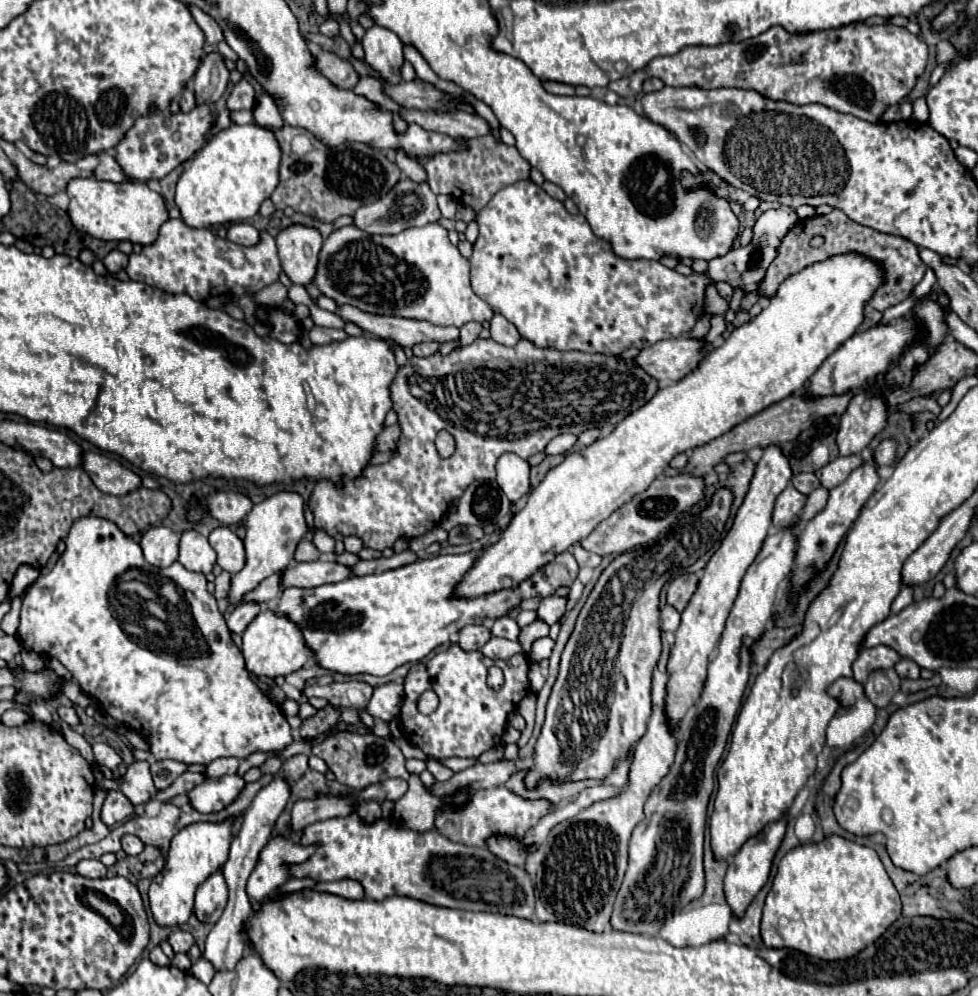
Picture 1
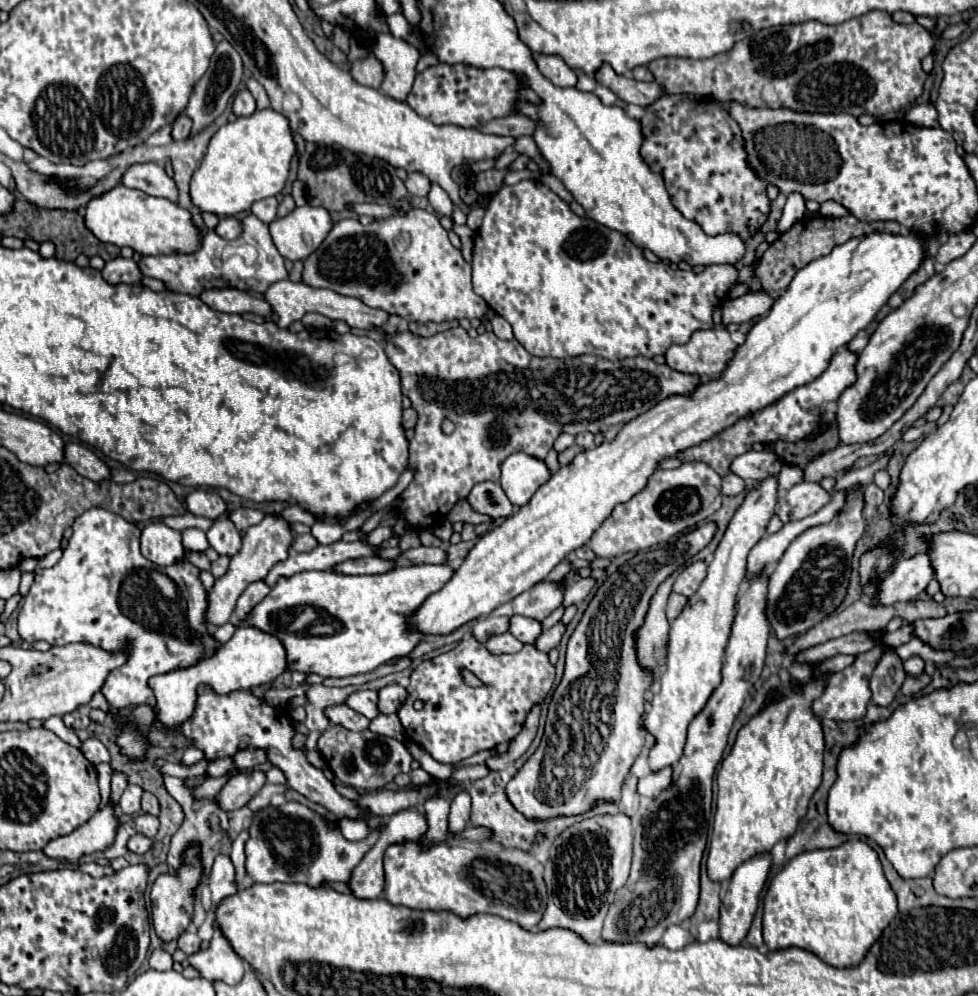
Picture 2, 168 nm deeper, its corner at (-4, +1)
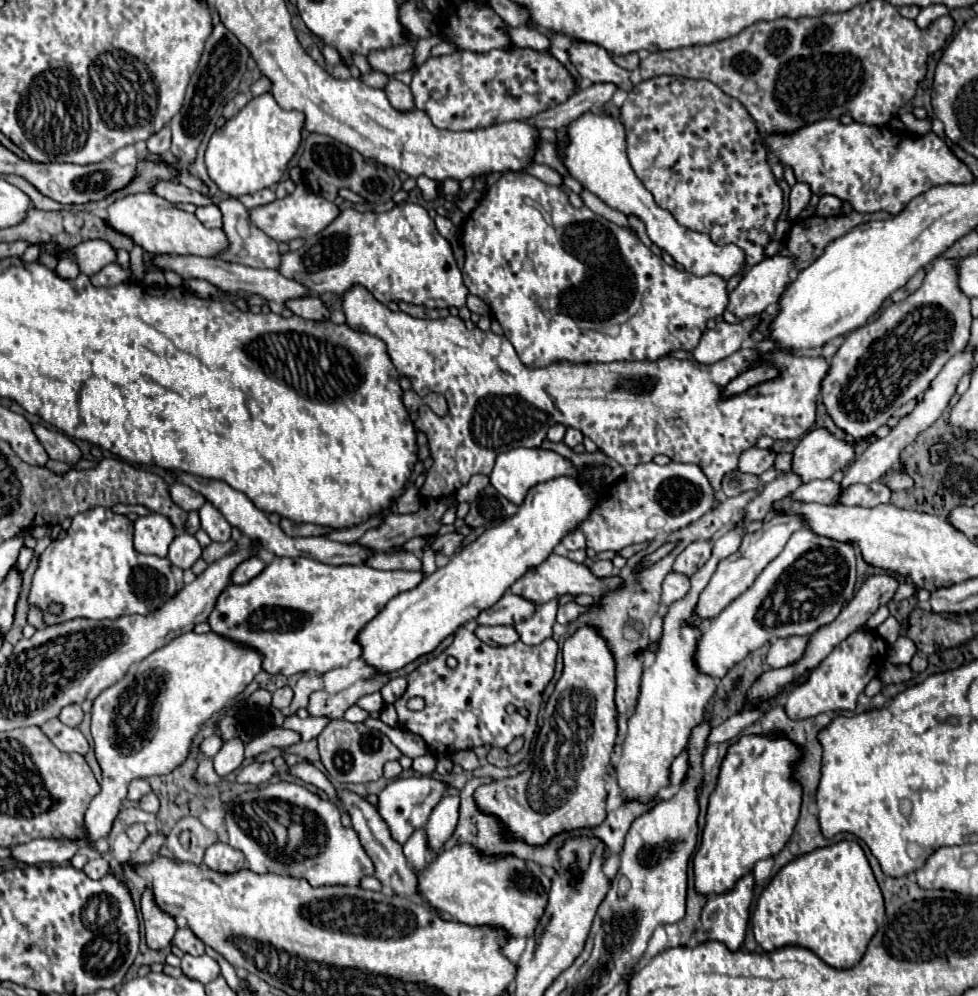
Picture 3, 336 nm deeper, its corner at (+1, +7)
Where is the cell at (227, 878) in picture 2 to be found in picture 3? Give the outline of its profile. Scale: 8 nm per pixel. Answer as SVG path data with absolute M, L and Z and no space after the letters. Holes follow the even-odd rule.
M216 842L206 850L204 864L214 872L234 874L234 872L238 872L238 870L242 870L246 866L246 860L244 860L244 854L234 850L230 844Z

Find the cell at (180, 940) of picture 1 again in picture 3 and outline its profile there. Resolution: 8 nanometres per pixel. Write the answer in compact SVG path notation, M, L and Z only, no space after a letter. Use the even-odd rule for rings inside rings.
M180 928L180 930L174 934L172 944L178 946L182 952L192 954L192 956L204 954L204 942L202 942L190 928Z

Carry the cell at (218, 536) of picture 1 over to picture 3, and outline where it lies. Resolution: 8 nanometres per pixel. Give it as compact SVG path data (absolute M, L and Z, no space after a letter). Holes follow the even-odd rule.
M206 502L200 510L200 522L202 522L202 530L212 538L212 542L228 542L230 540L230 532L232 526L228 524L228 520L222 516L222 512L212 506L210 502Z

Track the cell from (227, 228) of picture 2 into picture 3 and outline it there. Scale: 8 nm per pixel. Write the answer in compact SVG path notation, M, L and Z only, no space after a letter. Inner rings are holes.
M208 204L208 206L200 206L196 210L196 216L198 220L208 226L208 228L222 228L222 212L218 206L214 204Z

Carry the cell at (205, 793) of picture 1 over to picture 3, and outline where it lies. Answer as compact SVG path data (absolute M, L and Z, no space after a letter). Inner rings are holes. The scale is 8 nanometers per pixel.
M252 762L240 770L236 782L262 784L262 782L268 782L274 774L276 774L276 768L272 766L272 762Z

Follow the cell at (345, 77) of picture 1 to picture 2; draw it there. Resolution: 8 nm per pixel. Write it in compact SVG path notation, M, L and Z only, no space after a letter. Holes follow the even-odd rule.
M371 52L367 58L353 62L351 76L359 84L365 84L365 86L371 86L371 88L379 88L381 82L383 82L383 64Z

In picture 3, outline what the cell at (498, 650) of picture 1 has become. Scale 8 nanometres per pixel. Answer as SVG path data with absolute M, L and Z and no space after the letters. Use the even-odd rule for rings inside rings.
M478 626L476 636L486 644L498 644L498 646L510 646L518 642L518 634L512 626Z

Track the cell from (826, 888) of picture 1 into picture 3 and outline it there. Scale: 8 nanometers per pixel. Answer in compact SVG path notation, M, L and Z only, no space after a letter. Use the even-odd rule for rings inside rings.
M842 840L826 848L816 848L780 868L780 872L770 880L766 890L760 894L752 918L754 936L762 950L776 950L782 946L804 946L832 968L852 968L856 962L860 962L870 938L876 934L882 922L882 890L872 874L864 850L854 840Z

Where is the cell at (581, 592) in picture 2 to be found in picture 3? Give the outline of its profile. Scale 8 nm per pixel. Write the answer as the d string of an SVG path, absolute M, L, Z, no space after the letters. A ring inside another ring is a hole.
M596 560L592 566L590 566L590 572L596 576L596 578L606 578L606 576L612 576L614 574L614 566L610 560Z

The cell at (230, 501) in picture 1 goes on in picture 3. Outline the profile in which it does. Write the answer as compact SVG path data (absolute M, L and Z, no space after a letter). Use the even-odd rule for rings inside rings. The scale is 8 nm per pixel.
M180 482L170 486L170 494L172 494L172 500L186 512L200 510L200 506L206 502L206 498L202 494L198 494L196 490L192 490L190 486L180 484Z

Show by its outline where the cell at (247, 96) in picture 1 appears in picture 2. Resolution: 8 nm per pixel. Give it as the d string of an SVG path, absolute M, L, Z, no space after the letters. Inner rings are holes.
M241 90L237 92L235 100L233 100L233 114L235 116L251 116L255 112L255 100L251 96L249 90Z

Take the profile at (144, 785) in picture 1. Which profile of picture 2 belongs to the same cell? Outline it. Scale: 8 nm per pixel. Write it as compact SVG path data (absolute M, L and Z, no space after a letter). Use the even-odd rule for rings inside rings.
M145 792L145 794L143 794L141 808L143 808L143 812L147 812L147 814L153 814L153 816L159 814L159 802L157 802L157 798L155 798L151 792Z

